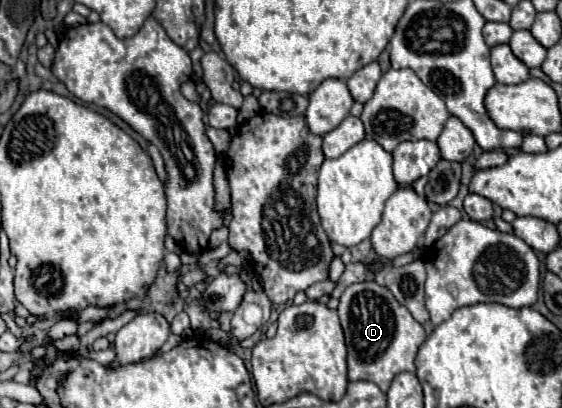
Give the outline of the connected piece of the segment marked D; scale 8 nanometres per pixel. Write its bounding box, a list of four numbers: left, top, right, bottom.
[338,281,426,391]

